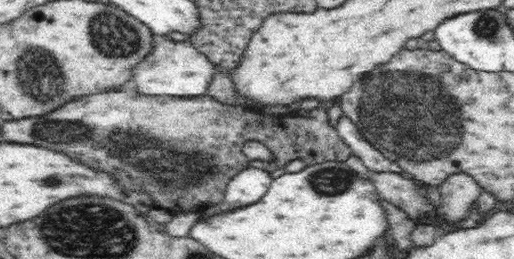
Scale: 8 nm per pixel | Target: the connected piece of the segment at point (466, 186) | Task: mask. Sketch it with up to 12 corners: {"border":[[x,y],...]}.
{"border":[[466,172],[439,186],[444,204],[434,223],[460,222],[482,186]]}

